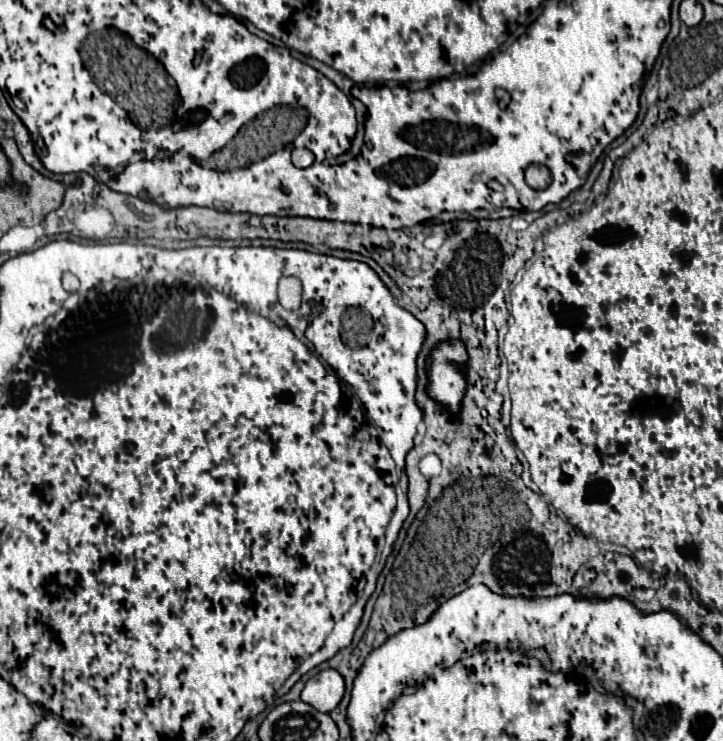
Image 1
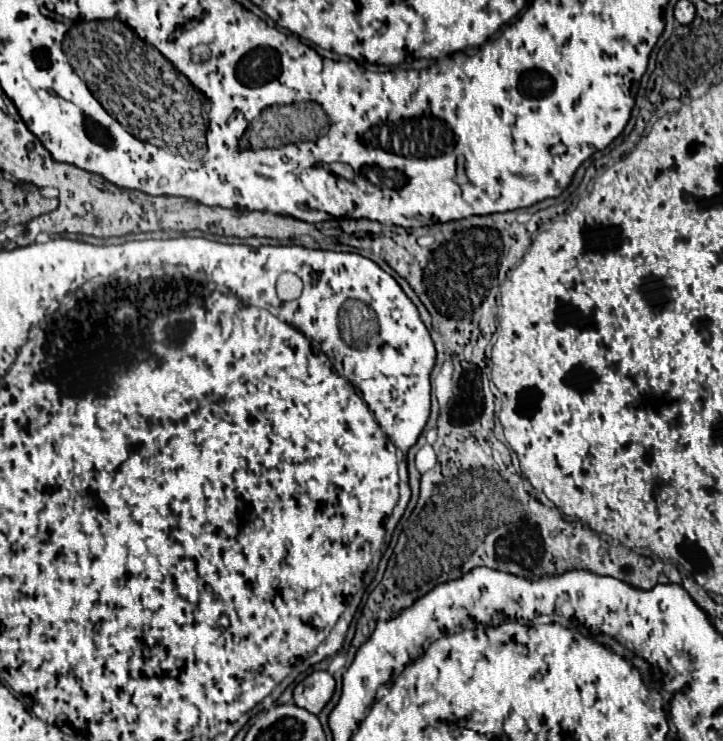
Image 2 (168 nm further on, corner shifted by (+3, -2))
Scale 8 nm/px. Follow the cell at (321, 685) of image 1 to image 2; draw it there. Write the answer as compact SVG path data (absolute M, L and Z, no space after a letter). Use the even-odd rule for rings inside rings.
M312 672L294 688L294 704L318 714L334 692L334 678L328 672Z

